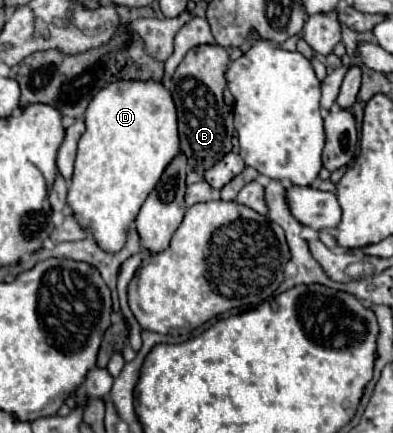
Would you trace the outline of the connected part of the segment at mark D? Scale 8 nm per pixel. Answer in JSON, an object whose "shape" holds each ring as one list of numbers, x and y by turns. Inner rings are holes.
{"shape":[[116,80,92,98,84,122,86,132,78,142,68,204,100,248,118,252,142,202,164,168,180,154,176,106,162,82]]}

